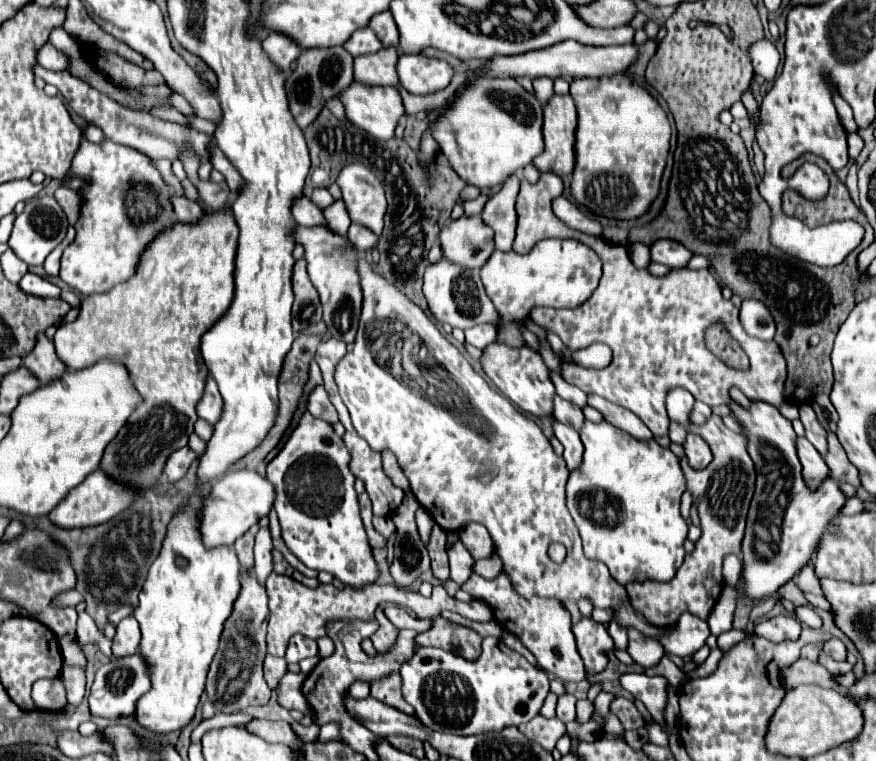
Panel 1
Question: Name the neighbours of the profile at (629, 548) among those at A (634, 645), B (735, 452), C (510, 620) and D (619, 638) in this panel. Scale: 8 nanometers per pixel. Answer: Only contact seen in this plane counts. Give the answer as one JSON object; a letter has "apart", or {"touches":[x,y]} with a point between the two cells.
{"A":"apart","B":{"touches":[659,580]},"C":"apart","D":"apart"}

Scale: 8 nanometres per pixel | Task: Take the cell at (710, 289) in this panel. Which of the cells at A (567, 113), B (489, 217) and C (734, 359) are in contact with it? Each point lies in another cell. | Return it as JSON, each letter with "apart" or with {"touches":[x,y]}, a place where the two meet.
{"A":{"touches":[552,173]},"B":{"touches":[515,213]},"C":{"touches":[731,338]}}

